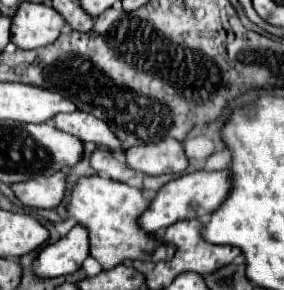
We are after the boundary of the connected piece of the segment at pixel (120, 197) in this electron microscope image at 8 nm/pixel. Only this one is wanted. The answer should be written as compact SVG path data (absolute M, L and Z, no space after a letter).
M93 174L93 176L83 176L73 184L67 212L77 224L87 228L91 256L103 268L111 268L125 260L161 262L161 260L171 258L171 254L175 252L173 246L155 242L137 226L137 218L143 214L147 206L149 206L149 200L143 198L143 192L139 188L131 188L123 182L115 182L111 178Z

